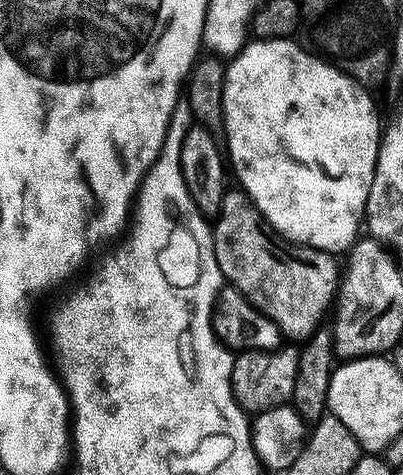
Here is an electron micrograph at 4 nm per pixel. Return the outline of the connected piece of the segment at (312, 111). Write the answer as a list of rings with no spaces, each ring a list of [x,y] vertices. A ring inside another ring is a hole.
[[[262,38],[246,41],[240,52],[228,63],[225,72],[225,129],[223,138],[229,141],[227,158],[231,170],[237,173],[240,189],[248,194],[254,206],[265,218],[265,221],[290,242],[300,242],[303,246],[313,246],[317,250],[328,250],[337,256],[348,251],[353,243],[358,241],[357,229],[362,229],[365,217],[365,205],[369,199],[369,189],[373,183],[373,174],[377,171],[377,151],[381,148],[383,137],[383,122],[377,119],[377,106],[373,98],[364,89],[362,83],[356,82],[349,75],[337,69],[332,62],[318,56],[316,53],[296,46],[296,41],[288,38]]]

